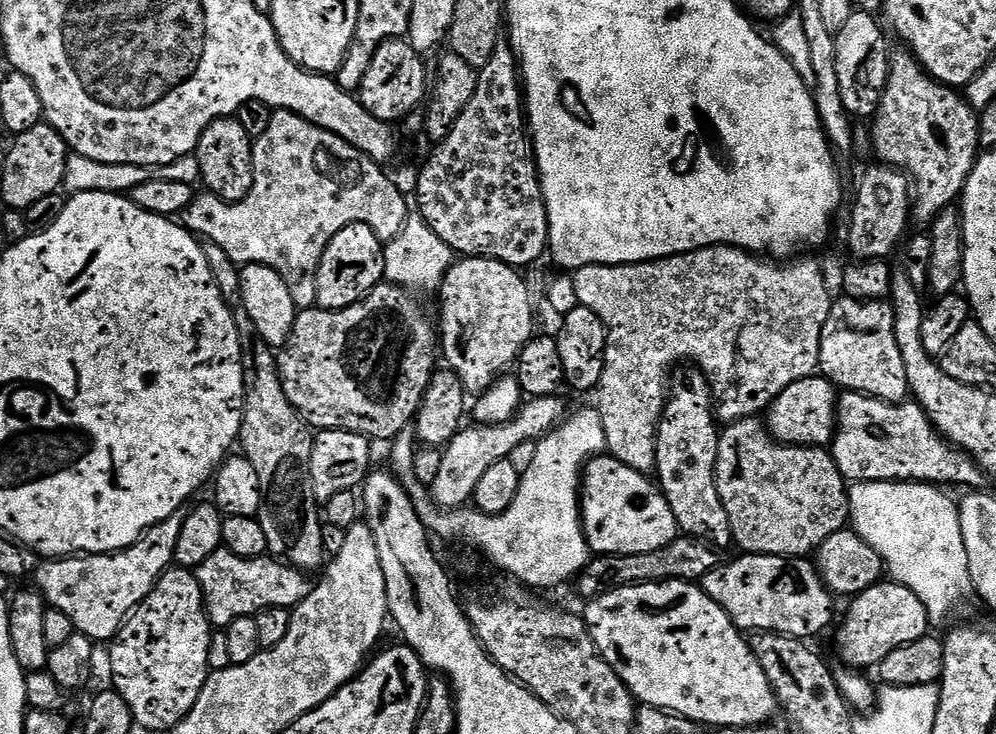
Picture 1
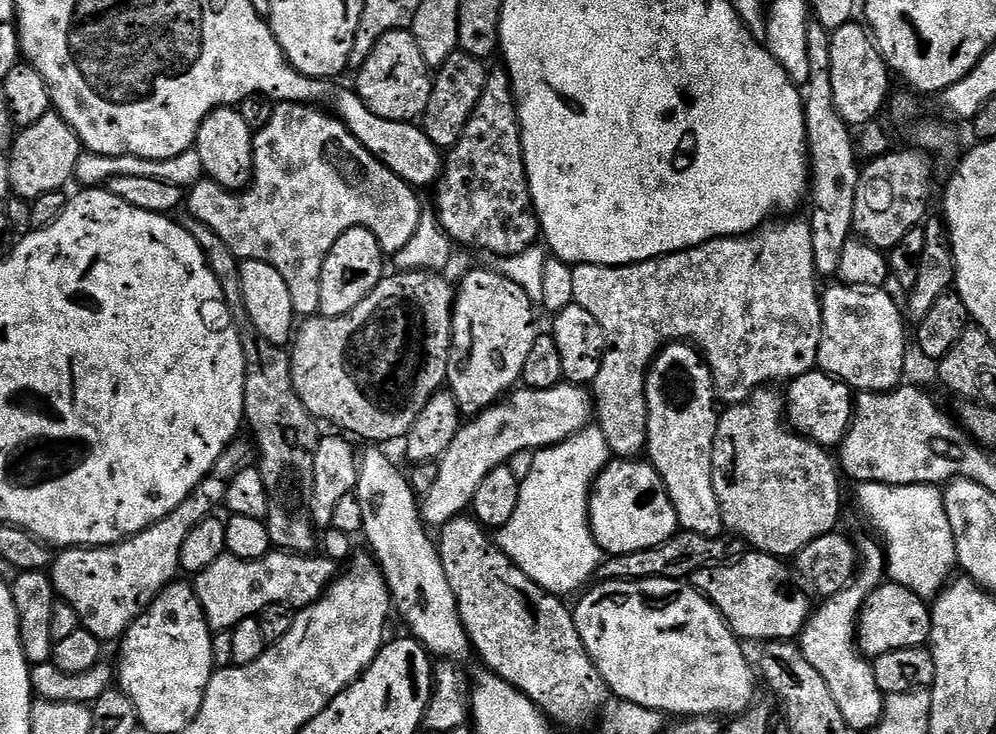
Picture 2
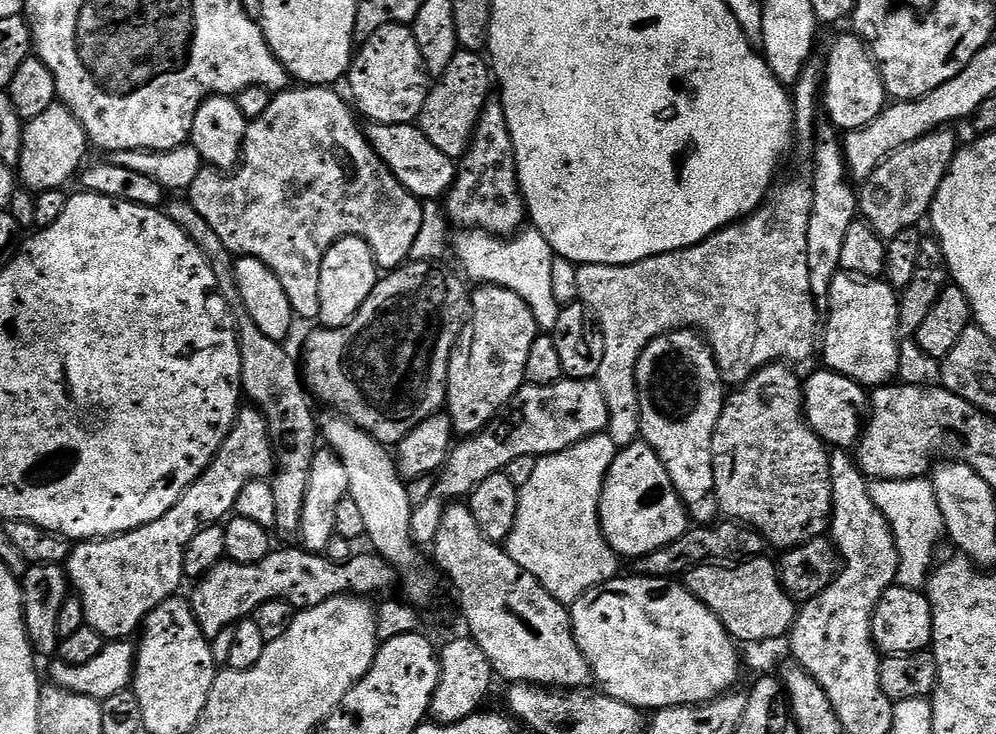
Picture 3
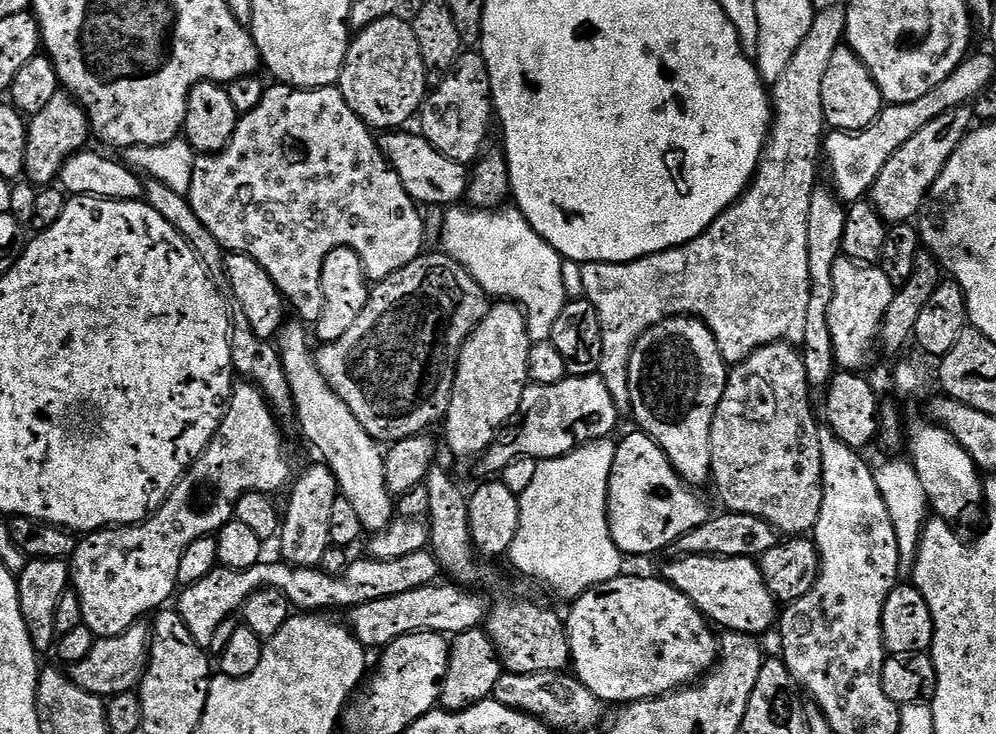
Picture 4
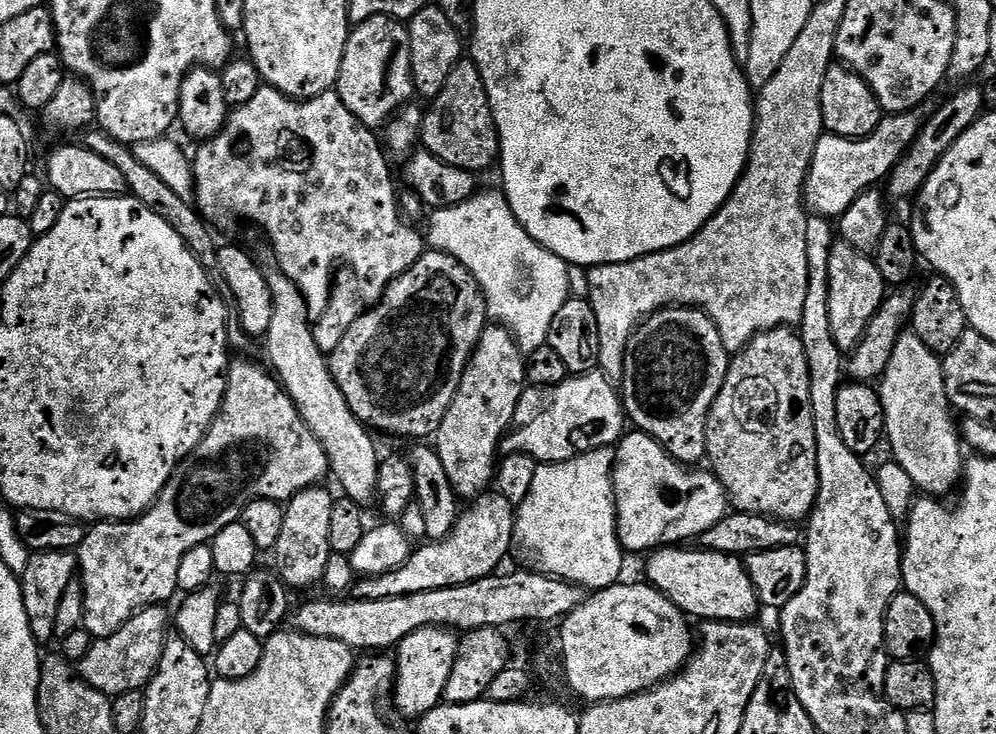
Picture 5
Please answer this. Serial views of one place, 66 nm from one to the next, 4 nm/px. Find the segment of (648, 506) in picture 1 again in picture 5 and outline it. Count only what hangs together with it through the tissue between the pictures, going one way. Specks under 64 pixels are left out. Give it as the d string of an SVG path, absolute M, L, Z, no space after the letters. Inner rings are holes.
M631 434L625 435L622 442L615 445L614 451L616 454L616 466L614 469L614 491L616 494L616 532L619 534L621 541L625 549L632 550L632 548L648 548L647 550L655 550L671 545L673 542L688 542L684 540L695 541L697 536L701 532L710 530L712 524L717 524L720 521L721 516L725 515L729 511L730 505L727 499L722 498L722 489L720 487L720 479L711 474L705 474L696 472L695 467L682 466L676 460L673 460L672 455L669 452L665 452L662 445L657 444L656 439L653 436L646 436L643 434Z

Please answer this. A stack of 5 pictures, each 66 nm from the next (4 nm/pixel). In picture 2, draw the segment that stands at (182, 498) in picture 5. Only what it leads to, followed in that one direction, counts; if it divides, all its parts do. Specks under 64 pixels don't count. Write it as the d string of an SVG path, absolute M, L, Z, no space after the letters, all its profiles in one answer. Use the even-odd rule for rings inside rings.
M229 447L220 457L215 474L207 476L169 516L157 524L129 536L127 540L121 540L119 544L65 548L53 559L50 569L52 585L63 603L74 606L83 631L89 632L100 642L119 641L128 627L152 605L159 592L177 579L186 534L190 534L198 522L213 515L217 511L216 504L217 508L223 505L228 489L225 478L239 472L245 463L243 450L236 447Z

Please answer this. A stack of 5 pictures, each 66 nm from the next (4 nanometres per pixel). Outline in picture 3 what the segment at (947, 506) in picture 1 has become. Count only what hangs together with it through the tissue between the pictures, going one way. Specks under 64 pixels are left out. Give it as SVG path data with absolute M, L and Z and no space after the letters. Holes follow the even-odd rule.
M927 479L914 480L872 480L868 485L870 498L882 510L882 514L892 527L894 542L898 546L900 561L896 584L901 588L923 589L934 567L932 555L940 544L940 536L945 535L942 510L938 510L938 498Z

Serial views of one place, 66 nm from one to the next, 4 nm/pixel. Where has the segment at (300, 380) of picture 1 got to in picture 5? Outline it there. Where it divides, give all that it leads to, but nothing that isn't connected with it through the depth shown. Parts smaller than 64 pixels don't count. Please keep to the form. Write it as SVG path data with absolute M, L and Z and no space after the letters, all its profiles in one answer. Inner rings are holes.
M428 250L414 266L410 266L410 270L394 278L377 300L380 301L369 312L368 309L361 311L346 338L342 338L338 350L330 353L328 369L332 371L334 382L338 382L338 390L342 390L350 410L369 429L377 433L389 432L392 436L413 436L416 442L435 437L446 410L454 402L454 394L458 394L468 360L485 328L489 327L484 291L462 262L448 252Z

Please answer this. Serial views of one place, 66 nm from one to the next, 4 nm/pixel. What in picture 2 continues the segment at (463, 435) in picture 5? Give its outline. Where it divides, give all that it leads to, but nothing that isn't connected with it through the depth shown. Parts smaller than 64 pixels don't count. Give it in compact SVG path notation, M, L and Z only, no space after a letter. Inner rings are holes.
M476 268L461 278L455 289L456 300L452 303L452 341L448 351L447 391L458 402L461 413L471 418L507 397L521 383L522 366L534 347L538 335L534 302L526 290L514 282L503 271L492 268Z

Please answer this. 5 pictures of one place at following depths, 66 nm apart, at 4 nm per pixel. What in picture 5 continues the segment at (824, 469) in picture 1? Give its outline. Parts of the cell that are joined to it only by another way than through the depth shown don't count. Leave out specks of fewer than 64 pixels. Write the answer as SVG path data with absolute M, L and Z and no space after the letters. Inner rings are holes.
M791 327L772 328L754 337L741 352L731 357L728 373L722 382L722 390L708 412L706 422L706 460L712 463L711 475L720 479L720 487L729 505L737 512L753 512L774 520L800 522L811 516L816 507L816 498L820 494L818 478L818 446L814 442L814 410L810 410L810 370L806 370L806 354L802 350L799 335Z

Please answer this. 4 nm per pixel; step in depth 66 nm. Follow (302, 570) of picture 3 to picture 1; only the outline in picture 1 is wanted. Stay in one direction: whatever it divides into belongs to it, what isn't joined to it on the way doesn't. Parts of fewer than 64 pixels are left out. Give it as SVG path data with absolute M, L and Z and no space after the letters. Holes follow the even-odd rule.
M226 547L210 554L210 558L195 569L195 573L204 595L204 610L209 621L220 630L227 629L238 618L255 616L267 608L291 610L301 604L314 587L313 581L308 581L304 577L307 575L295 566L285 566L276 558L242 558Z

